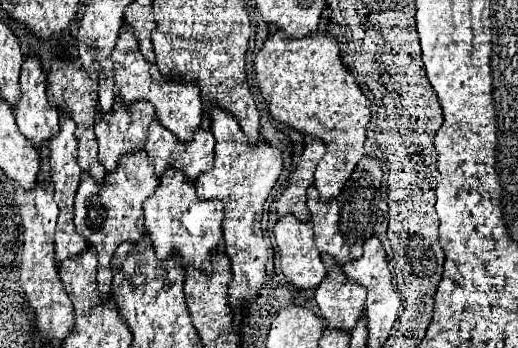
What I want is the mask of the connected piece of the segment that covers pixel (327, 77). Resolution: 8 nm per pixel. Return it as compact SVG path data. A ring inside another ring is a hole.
M275 31L265 39L255 65L257 81L271 115L279 123L325 141L327 153L315 169L315 187L319 189L321 201L335 199L365 153L365 131L371 119L371 101L349 69L345 69L339 41L319 31L303 39L289 39L281 31Z

